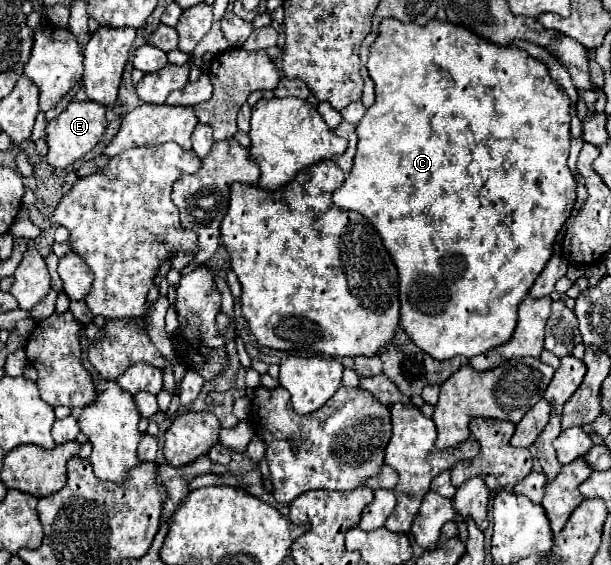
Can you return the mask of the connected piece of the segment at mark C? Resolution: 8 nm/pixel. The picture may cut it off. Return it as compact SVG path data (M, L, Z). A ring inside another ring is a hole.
M392 18L382 20L380 32L370 46L370 58L366 68L376 84L376 102L368 108L368 112L356 126L358 152L354 156L354 166L344 184L332 194L332 200L338 208L356 210L366 216L380 234L386 250L390 252L398 268L402 304L400 326L406 330L406 334L410 334L412 342L436 360L448 360L454 356L472 358L498 344L508 342L516 328L516 308L546 266L548 258L552 256L552 244L556 240L556 234L570 218L576 204L576 182L570 168L566 166L570 148L572 102L568 94L550 78L544 62L528 56L516 46L496 48L496 44L488 44L486 40L480 40L480 36L472 36L468 28L460 28L438 18L430 20L424 26L398 22Z

